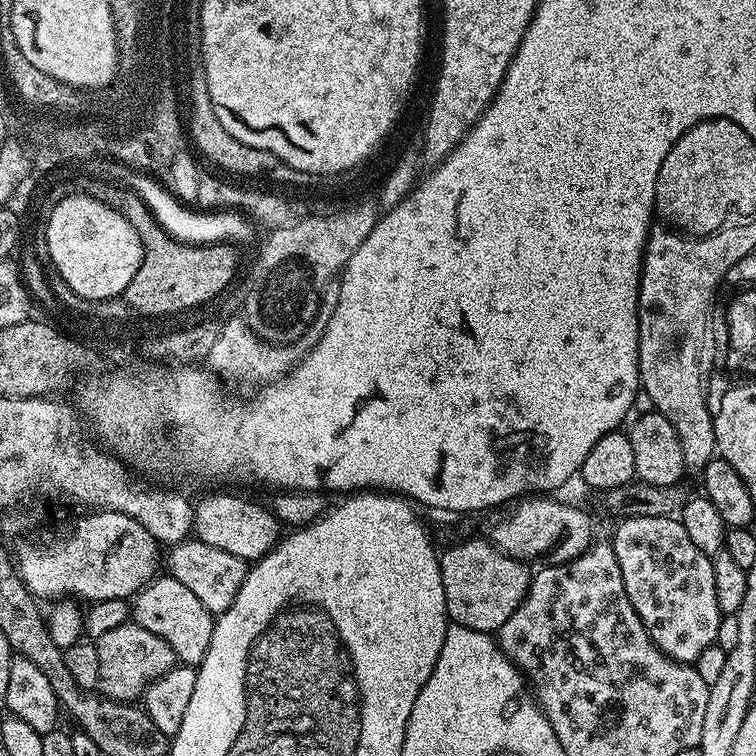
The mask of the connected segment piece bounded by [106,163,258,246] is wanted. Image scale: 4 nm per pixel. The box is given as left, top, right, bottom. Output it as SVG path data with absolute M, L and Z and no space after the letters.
M127 164L110 166L106 169L106 172L116 180L126 180L128 184L131 184L133 195L142 198L142 202L146 202L150 214L154 214L154 218L160 223L162 230L169 232L175 240L181 240L187 244L241 246L240 244L250 243L256 236L257 225L251 217L240 211L203 211L196 206L189 206L187 203L180 201L170 190L164 188L155 176L149 175L147 172L137 171Z

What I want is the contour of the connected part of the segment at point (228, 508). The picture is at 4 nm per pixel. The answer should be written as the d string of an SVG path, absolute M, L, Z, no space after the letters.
M218 492L195 501L192 531L195 539L206 542L206 546L226 550L226 554L234 554L234 558L242 558L245 562L261 560L282 539L280 519L273 515L269 507L264 505L263 508L244 496L231 496L228 492Z

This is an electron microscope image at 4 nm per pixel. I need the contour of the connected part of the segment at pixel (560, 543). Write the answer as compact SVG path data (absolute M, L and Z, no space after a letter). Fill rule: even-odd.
M532 494L515 501L507 509L509 512L493 526L491 543L499 552L505 552L516 560L541 560L539 563L544 566L568 564L581 556L594 542L591 518L572 504L552 499L556 498L548 494Z

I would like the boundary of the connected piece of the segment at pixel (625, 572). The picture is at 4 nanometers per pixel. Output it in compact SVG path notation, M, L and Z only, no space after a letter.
M624 518L617 524L610 543L622 570L622 582L626 582L626 594L658 650L680 664L695 665L702 650L717 641L725 652L734 649L738 622L724 618L720 624L712 557L694 546L679 519Z

